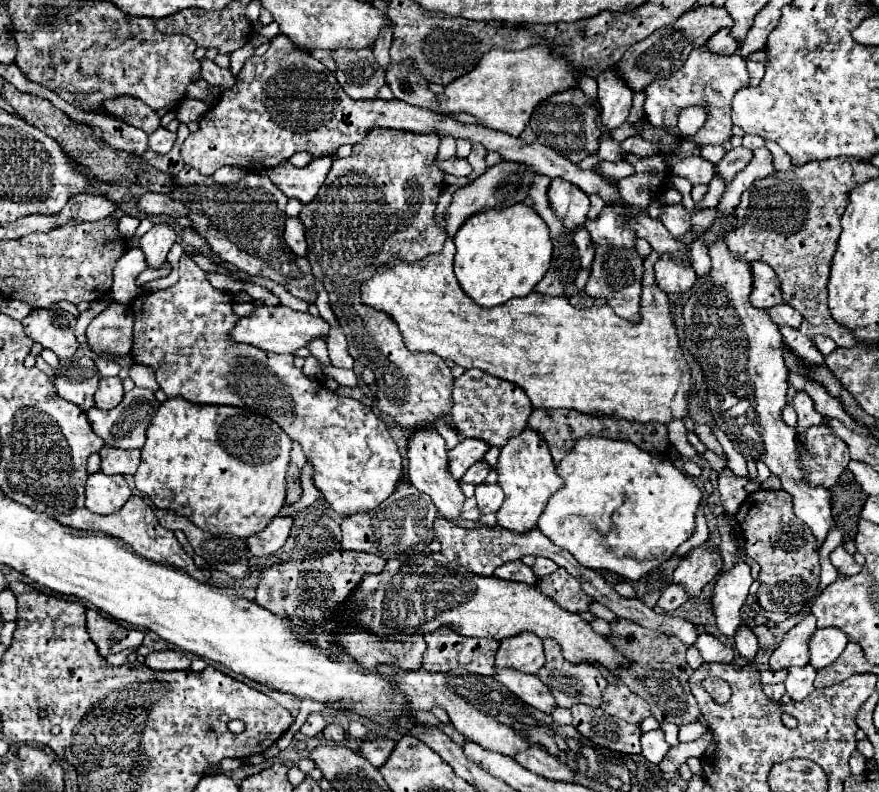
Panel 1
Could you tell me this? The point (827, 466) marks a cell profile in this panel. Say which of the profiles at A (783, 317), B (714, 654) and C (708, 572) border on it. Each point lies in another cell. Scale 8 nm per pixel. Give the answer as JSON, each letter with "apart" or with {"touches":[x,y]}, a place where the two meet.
{"A":"apart","B":"apart","C":"apart"}

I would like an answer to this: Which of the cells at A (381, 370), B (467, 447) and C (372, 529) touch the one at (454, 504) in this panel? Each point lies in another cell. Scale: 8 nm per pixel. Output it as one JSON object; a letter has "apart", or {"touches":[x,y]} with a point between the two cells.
{"A":{"touches":[419,425]},"B":{"touches":[447,468]},"C":{"touches":[425,494]}}

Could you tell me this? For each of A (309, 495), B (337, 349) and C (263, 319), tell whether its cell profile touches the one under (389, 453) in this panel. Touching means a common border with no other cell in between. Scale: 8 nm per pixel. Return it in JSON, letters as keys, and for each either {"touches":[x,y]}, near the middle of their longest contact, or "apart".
{"A":{"touches":[311,477]},"B":"apart","C":{"touches":[254,345]}}

